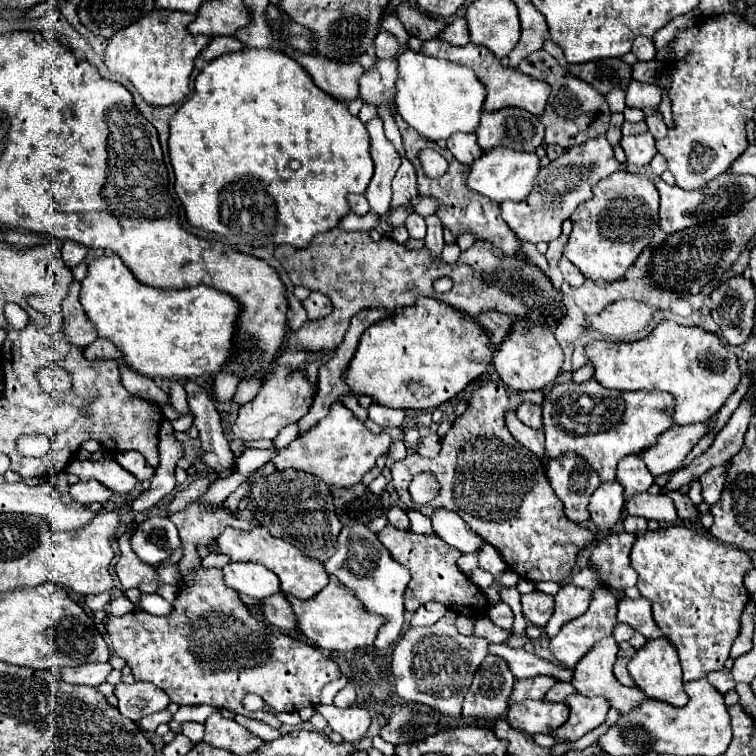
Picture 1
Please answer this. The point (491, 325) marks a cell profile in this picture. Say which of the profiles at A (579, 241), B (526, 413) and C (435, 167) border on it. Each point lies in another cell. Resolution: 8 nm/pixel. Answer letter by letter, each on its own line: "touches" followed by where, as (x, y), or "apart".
A: apart
B: apart
C: apart

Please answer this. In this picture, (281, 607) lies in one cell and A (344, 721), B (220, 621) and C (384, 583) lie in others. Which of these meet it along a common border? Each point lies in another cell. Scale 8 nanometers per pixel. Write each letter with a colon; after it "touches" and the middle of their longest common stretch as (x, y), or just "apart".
A: apart
B: touches (278, 628)
C: apart

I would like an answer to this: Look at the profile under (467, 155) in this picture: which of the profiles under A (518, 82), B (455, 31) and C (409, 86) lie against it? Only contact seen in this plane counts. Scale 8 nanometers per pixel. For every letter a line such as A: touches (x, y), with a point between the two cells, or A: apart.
A: apart
B: apart
C: touches (460, 131)

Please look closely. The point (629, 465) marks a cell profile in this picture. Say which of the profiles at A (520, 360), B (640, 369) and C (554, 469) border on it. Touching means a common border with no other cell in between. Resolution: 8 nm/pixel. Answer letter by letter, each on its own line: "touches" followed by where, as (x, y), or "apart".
A: apart
B: apart
C: apart

